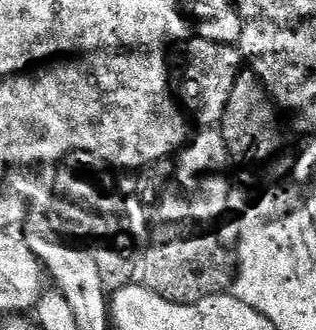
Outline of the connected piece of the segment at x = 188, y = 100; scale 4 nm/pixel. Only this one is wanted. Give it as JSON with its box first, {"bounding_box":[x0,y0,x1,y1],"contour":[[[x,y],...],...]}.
{"bounding_box":[181,37,244,126],"contour":[[[203,37],[193,38],[185,46],[185,49],[186,70],[182,73],[181,108],[193,120],[195,117],[200,123],[199,126],[217,126],[224,107],[228,103],[228,95],[232,95],[232,87],[236,83],[238,74],[243,72],[244,69],[242,51],[237,44],[209,41]]]}

